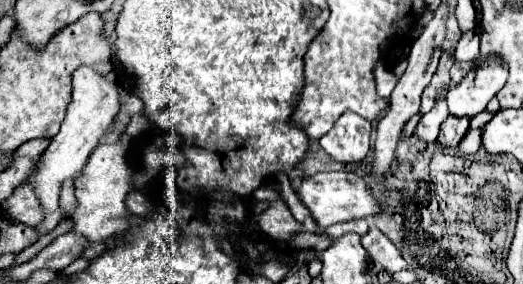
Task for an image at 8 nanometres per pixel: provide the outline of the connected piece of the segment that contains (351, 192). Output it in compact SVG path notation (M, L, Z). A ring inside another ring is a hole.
M318 172L314 176L302 178L302 184L296 190L302 204L312 212L318 228L326 228L336 222L346 222L354 218L366 218L380 212L376 200L370 196L366 182L354 172Z

